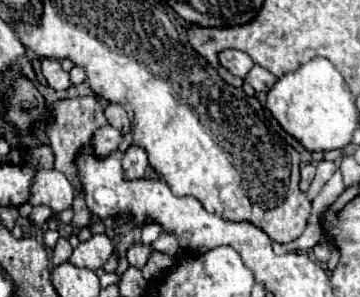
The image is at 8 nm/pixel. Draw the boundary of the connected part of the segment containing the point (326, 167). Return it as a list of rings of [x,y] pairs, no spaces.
[[[327,160],[319,162],[319,166],[317,166],[317,174],[315,174],[315,178],[313,178],[313,182],[311,182],[309,190],[307,190],[307,198],[309,198],[309,200],[313,200],[313,198],[321,192],[323,184],[333,176],[335,170],[337,170],[335,162],[327,162]]]

